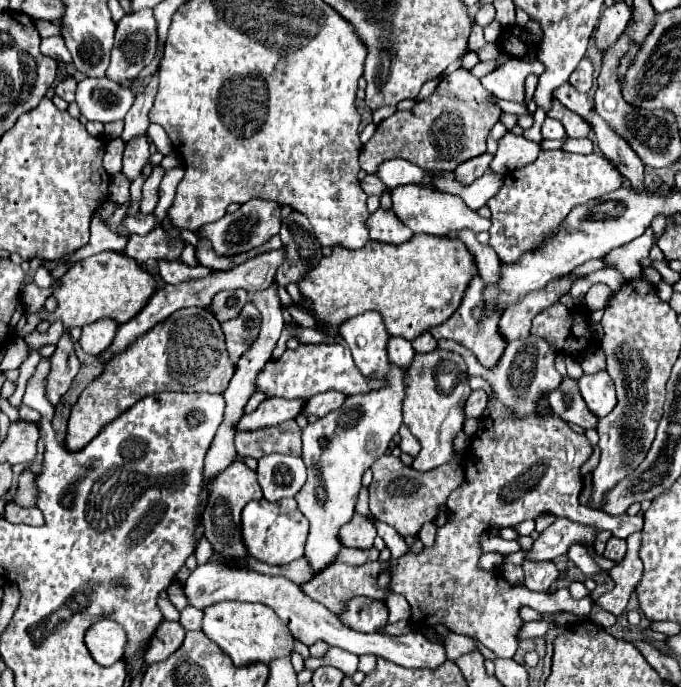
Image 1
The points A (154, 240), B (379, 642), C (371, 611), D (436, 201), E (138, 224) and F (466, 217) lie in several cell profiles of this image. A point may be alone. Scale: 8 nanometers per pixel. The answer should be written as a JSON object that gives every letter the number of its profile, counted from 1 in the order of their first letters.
{"A":1,"B":2,"C":3,"D":4,"E":5,"F":4}

